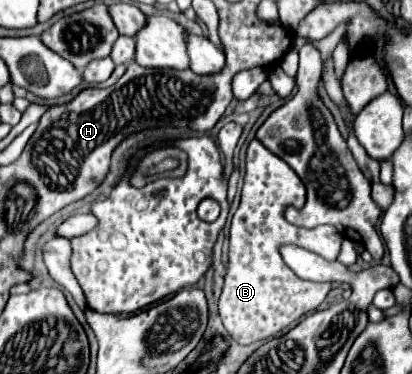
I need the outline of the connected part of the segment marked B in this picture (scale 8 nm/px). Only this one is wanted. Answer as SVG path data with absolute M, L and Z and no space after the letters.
M252 139L246 151L242 199L230 227L230 261L220 295L222 323L238 341L230 349L232 355L238 355L238 351L251 355L267 340L286 334L300 323L302 315L316 311L332 289L332 283L312 283L300 279L292 269L288 269L280 255L282 245L298 245L330 261L334 261L340 253L342 235L336 227L302 229L284 219L284 205L301 209L305 202L306 189L296 171L292 171L292 167L280 157L272 155L272 151L268 151L258 139Z

